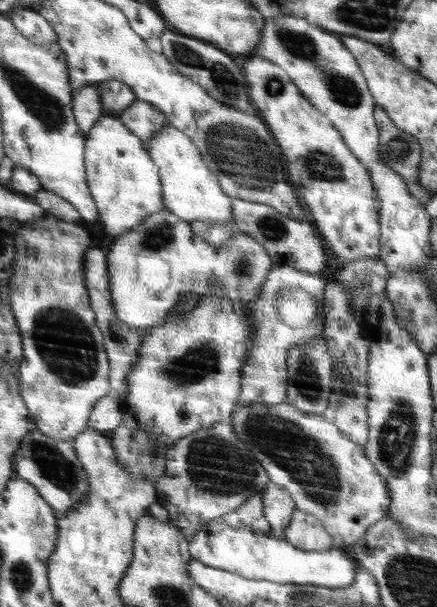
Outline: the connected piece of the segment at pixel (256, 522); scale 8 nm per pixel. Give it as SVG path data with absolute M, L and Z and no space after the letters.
M262 494L252 495L238 510L222 517L232 527L248 527L250 529L270 533L270 524L266 520L263 510Z

